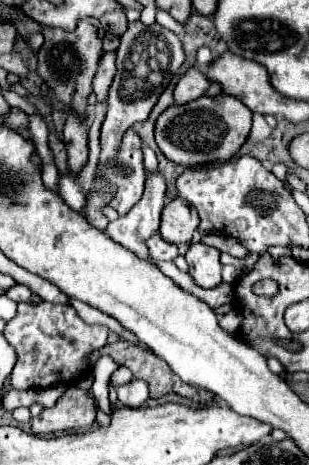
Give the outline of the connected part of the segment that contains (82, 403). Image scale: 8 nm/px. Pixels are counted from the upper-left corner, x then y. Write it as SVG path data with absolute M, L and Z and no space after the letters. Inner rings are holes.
M69 387L55 407L31 419L31 433L89 429L95 423L95 399L79 387Z

